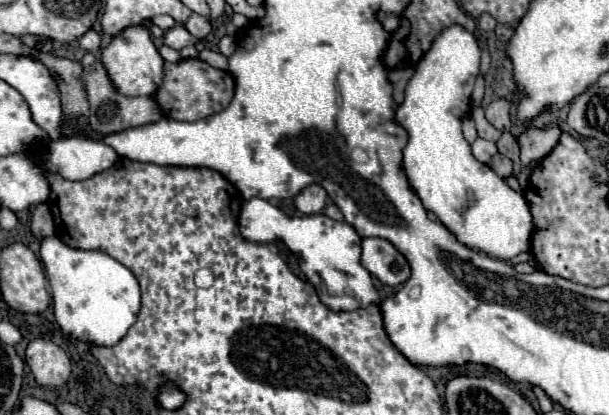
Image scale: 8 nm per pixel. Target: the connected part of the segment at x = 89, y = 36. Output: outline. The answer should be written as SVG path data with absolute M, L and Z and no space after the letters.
M94 29L86 31L82 37L80 37L80 47L86 49L86 51L98 51L102 45L102 35L96 33Z

